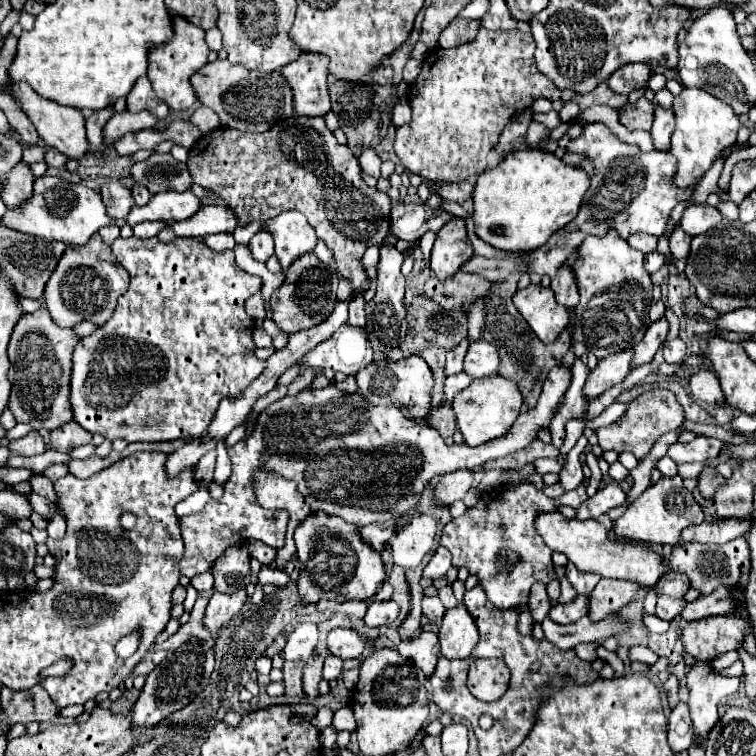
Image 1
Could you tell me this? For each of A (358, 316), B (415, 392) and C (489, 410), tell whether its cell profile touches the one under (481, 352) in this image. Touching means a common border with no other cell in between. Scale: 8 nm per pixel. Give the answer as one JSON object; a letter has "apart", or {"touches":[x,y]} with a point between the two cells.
{"A":"apart","B":"apart","C":{"touches":[485,376]}}

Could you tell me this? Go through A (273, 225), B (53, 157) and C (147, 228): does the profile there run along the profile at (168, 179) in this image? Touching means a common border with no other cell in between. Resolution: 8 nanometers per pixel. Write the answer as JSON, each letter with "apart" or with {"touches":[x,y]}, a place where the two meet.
{"A":"apart","B":"apart","C":"apart"}

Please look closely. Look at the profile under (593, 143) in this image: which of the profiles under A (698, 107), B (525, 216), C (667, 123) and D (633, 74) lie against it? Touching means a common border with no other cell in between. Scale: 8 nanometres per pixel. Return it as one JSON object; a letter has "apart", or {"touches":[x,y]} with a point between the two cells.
{"A":{"touches":[676,173]},"B":{"touches":[568,222]},"C":{"touches":[661,152]},"D":"apart"}

